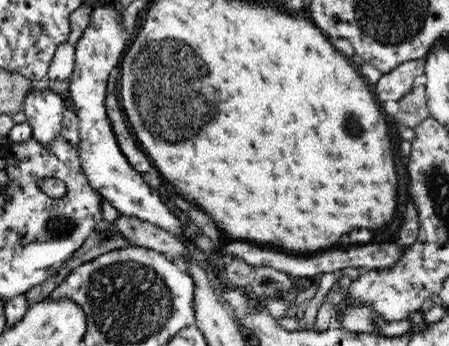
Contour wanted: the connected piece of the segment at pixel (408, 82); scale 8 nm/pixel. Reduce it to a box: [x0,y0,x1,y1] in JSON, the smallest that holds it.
[372,60,425,105]

